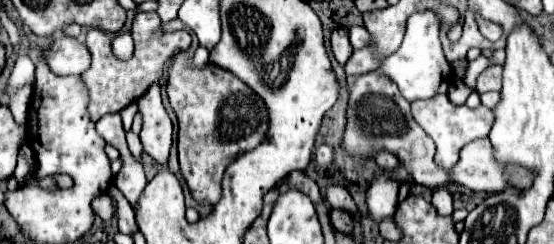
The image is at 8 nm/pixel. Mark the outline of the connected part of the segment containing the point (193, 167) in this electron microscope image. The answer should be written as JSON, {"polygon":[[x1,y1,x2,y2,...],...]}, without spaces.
{"polygon":[[190,47,188,51,178,51,170,63,168,69,168,83,166,83,166,91,168,91,168,99,170,105,178,117,178,159,180,159,180,173,184,177,184,181,190,187,190,193,196,201,204,201,204,205,214,205,218,203,220,195,222,195,222,173,224,169,244,151,254,149,256,145,260,145,264,141,264,135,268,131,268,113,266,107,262,103,262,99,240,79,236,79,232,73,228,73,222,67,216,65,206,65,202,69,192,69,188,67,188,59,194,53,194,49]]}

